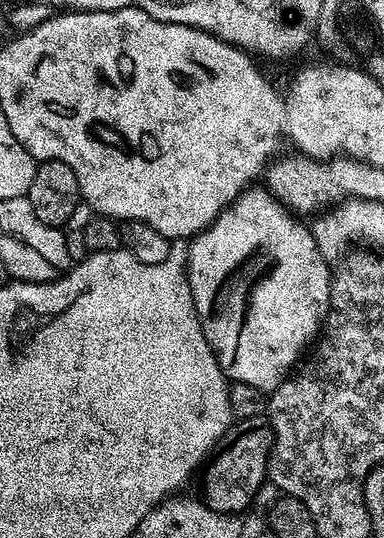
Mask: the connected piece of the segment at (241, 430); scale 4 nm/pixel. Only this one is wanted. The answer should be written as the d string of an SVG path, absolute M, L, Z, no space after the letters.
M246 418L235 423L222 437L216 451L207 459L202 476L201 499L217 512L242 514L254 503L260 486L268 479L270 452L274 448L274 432L269 423Z

